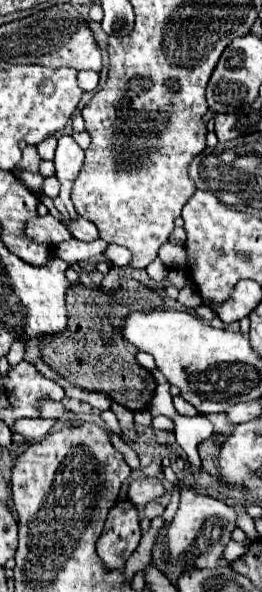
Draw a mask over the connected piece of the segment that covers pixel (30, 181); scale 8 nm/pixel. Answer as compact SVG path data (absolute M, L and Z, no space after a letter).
M21 172L21 174L19 174L19 180L21 180L29 190L41 190L41 186L43 186L43 182L45 182L45 176Z

